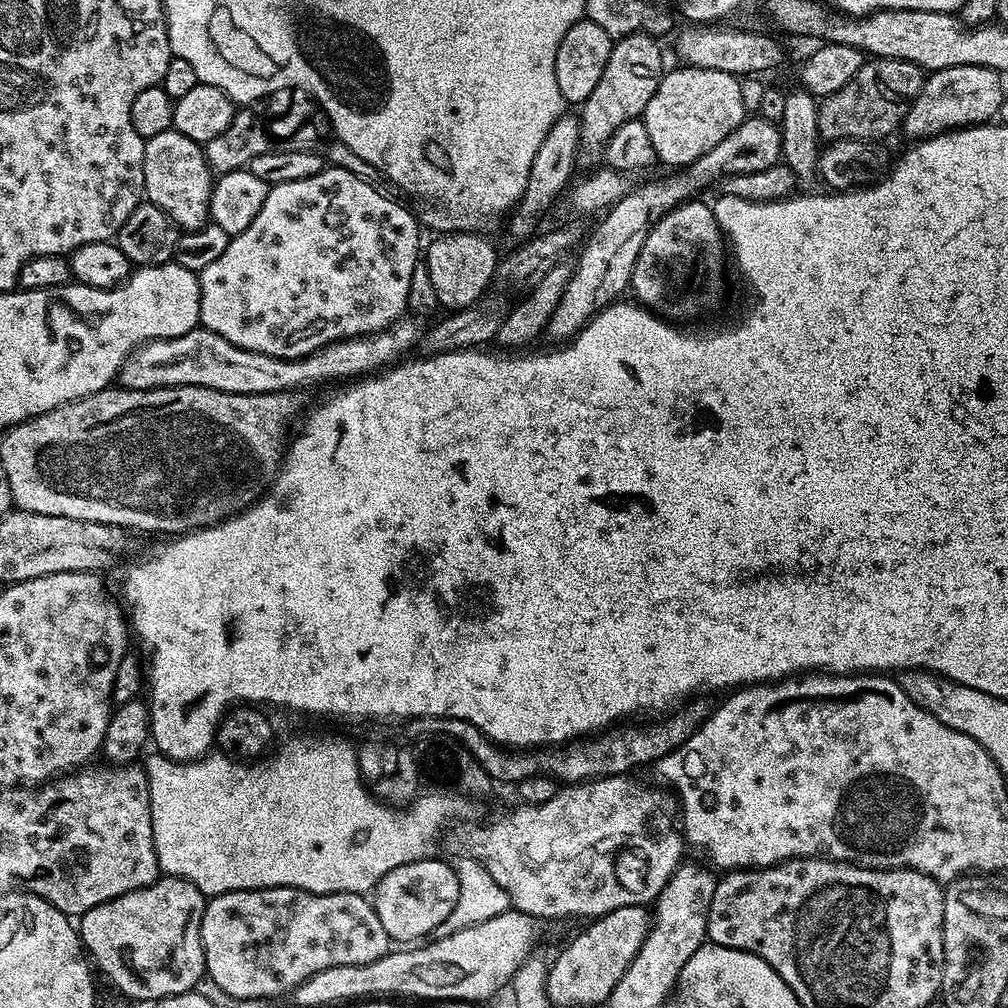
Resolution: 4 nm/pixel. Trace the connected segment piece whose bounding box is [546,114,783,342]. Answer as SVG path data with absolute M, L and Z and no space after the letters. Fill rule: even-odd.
M752 114L734 130L730 130L730 134L726 134L726 138L722 138L722 142L718 142L718 146L714 146L714 150L708 150L706 154L702 154L702 158L698 158L693 164L687 165L683 170L673 171L676 172L673 176L662 177L657 184L644 184L641 188L633 187L627 195L599 217L599 220L601 219L600 225L593 232L591 229L586 243L579 251L578 257L580 256L580 260L577 259L575 261L576 269L566 286L566 294L562 294L562 302L558 302L558 308L554 310L554 314L550 314L546 336L556 340L552 342L567 342L571 340L603 308L607 308L609 304L617 303L623 297L620 295L629 291L632 275L634 274L634 266L638 262L638 254L642 254L642 242L646 242L648 232L652 229L653 224L661 220L667 212L672 211L679 204L691 201L695 197L692 196L695 192L702 191L707 184L715 185L724 176L754 174L757 170L770 170L770 166L781 163L782 150L783 134L779 123L775 120L762 118L758 114Z

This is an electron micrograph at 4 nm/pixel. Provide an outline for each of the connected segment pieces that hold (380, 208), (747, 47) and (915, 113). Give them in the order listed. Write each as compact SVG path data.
M325 166L321 172L314 174L310 178L298 178L294 182L282 182L281 184L271 185L266 194L266 202L262 202L262 210L258 214L258 218L254 218L254 222L250 222L250 226L246 226L246 230L242 230L238 235L231 237L226 246L226 251L215 261L210 262L210 266L206 266L206 270L198 273L200 278L200 323L199 327L210 330L214 334L218 334L218 338L226 338L226 342L230 342L234 346L238 346L242 350L250 350L258 354L266 354L273 356L279 360L293 360L294 358L302 358L309 356L314 350L318 350L322 346L326 346L335 340L349 340L355 336L372 336L376 332L381 332L384 328L391 326L395 320L401 319L405 315L408 308L408 295L410 294L410 274L414 274L414 266L418 262L418 257L422 252L422 240L420 244L420 232L422 233L421 225L418 223L417 217L412 216L412 212L408 208L403 208L396 200L391 200L388 196L383 196L379 192L375 183L369 183L363 178L355 176L348 170Z
M688 26L685 32L677 31L676 56L681 65L702 70L722 70L737 78L760 76L776 68L784 52L778 41L764 32L747 32L744 28L718 28L722 26Z
M950 66L931 73L921 86L921 92L905 114L902 132L911 138L937 136L949 130L987 124L1000 115L1006 88L1001 73L986 66Z

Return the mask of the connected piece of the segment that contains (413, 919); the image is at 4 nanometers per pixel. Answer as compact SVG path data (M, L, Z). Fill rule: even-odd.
M424 857L394 867L372 892L373 908L388 938L397 944L412 944L431 935L450 916L459 898L458 878L450 863ZM432 931L432 933L430 933Z

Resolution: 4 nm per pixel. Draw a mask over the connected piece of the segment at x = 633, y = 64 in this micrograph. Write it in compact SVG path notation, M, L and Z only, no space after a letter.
M635 32L613 43L606 70L602 70L602 78L598 78L598 86L594 86L590 98L586 98L578 108L580 156L588 156L592 166L601 163L601 153L611 135L623 123L641 119L650 98L654 98L654 90L658 90L666 71L660 44L657 37L647 36L644 32Z

